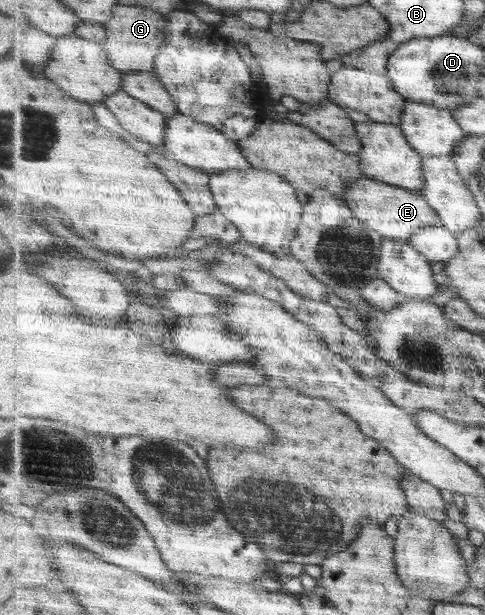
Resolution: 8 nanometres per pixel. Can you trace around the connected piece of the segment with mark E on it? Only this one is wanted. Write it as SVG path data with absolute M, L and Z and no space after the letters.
M372 178L353 181L351 188L340 198L348 202L357 212L357 218L368 227L380 231L388 239L406 239L414 237L422 228L428 226L444 226L441 216L433 204L429 202L420 190L411 190L387 184Z

